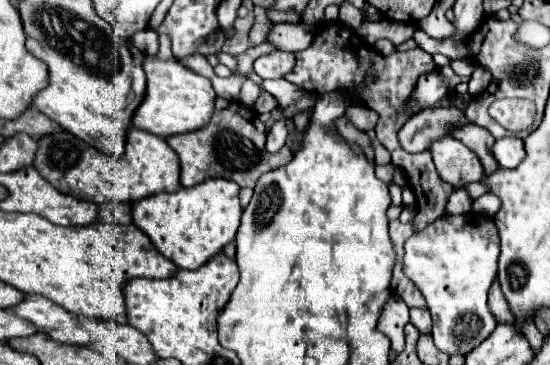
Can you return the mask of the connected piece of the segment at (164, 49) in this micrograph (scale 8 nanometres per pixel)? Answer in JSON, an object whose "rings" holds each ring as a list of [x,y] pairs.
{"rings":[[[161,34],[159,35],[159,51],[157,53],[157,57],[162,60],[168,60],[173,57],[171,50],[171,42],[167,35]]]}

